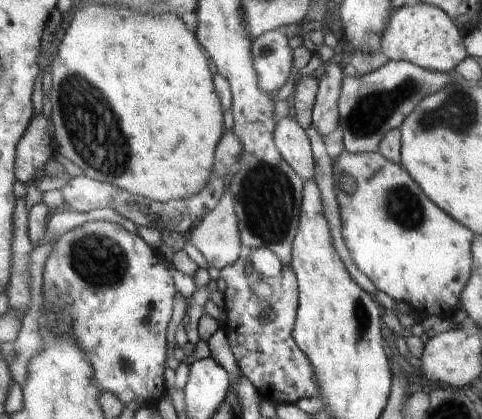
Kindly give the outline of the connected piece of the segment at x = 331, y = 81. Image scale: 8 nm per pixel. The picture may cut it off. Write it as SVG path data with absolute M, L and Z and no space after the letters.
M327 62L324 66L325 71L318 79L318 96L313 112L313 124L321 135L331 134L338 126L338 102L347 71L335 62Z

